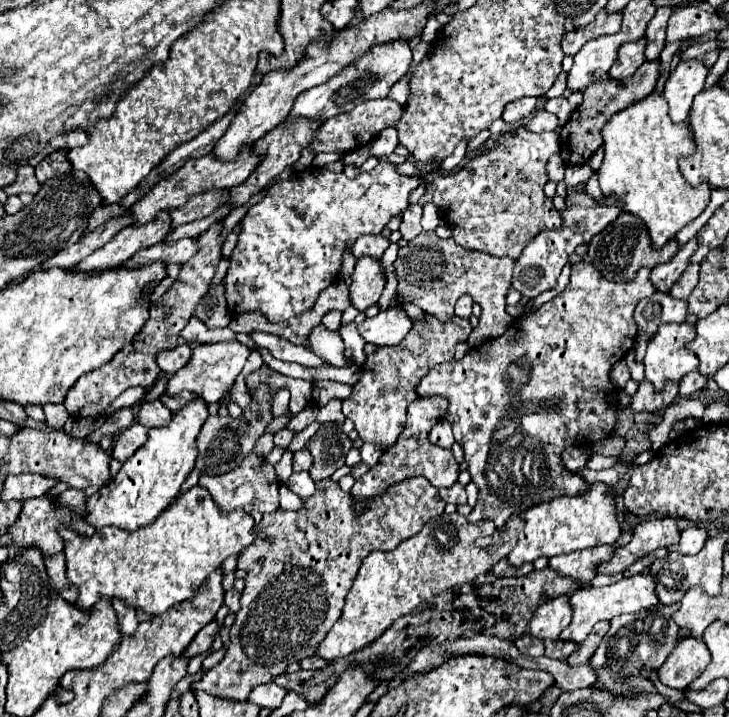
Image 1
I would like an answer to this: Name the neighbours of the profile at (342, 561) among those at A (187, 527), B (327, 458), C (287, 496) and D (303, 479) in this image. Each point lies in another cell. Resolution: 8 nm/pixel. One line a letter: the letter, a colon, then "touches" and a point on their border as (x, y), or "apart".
A: touches (252, 542)
B: touches (323, 479)
C: touches (293, 510)
D: touches (313, 493)

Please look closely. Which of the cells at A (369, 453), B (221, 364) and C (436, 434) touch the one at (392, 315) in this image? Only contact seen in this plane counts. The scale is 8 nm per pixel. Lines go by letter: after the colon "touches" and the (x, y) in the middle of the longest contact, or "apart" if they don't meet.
A: apart
B: apart
C: apart

